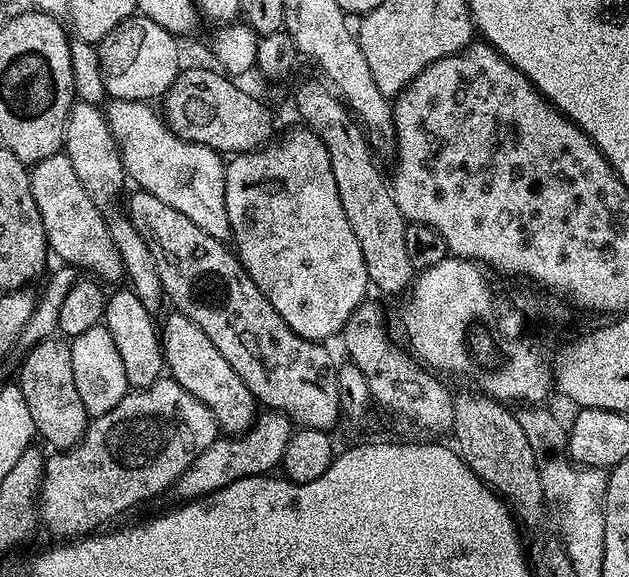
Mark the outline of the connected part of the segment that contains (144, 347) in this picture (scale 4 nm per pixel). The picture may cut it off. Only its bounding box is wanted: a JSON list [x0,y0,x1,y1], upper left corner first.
[102,288,165,388]

